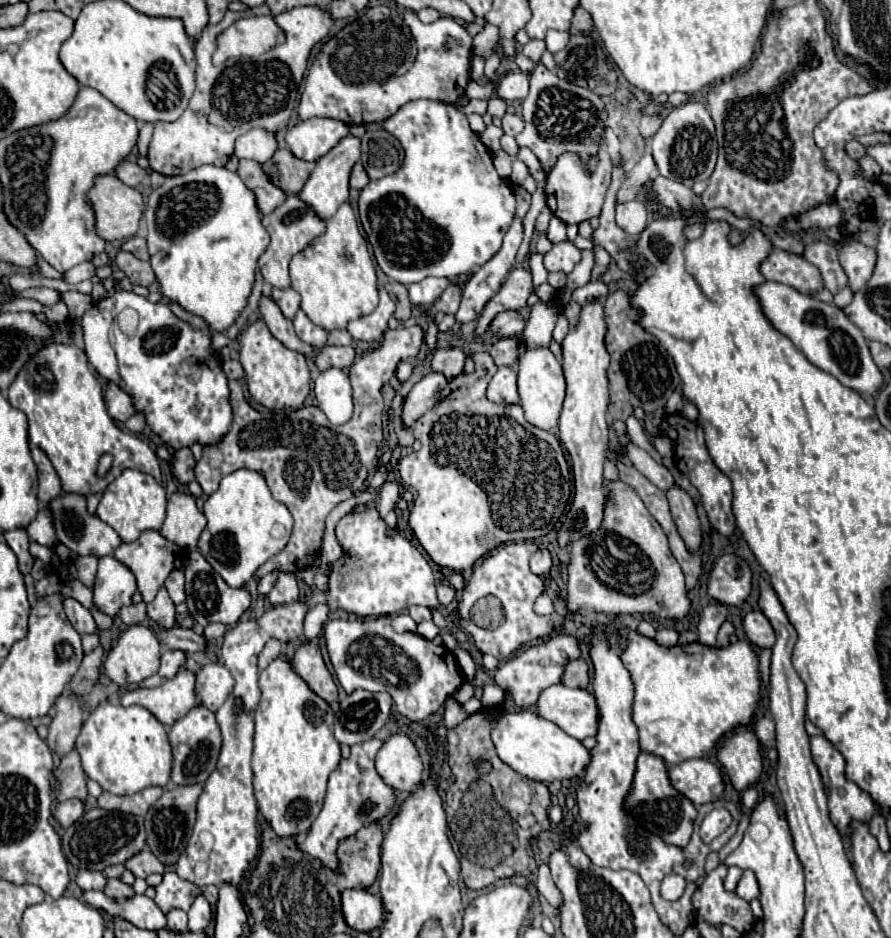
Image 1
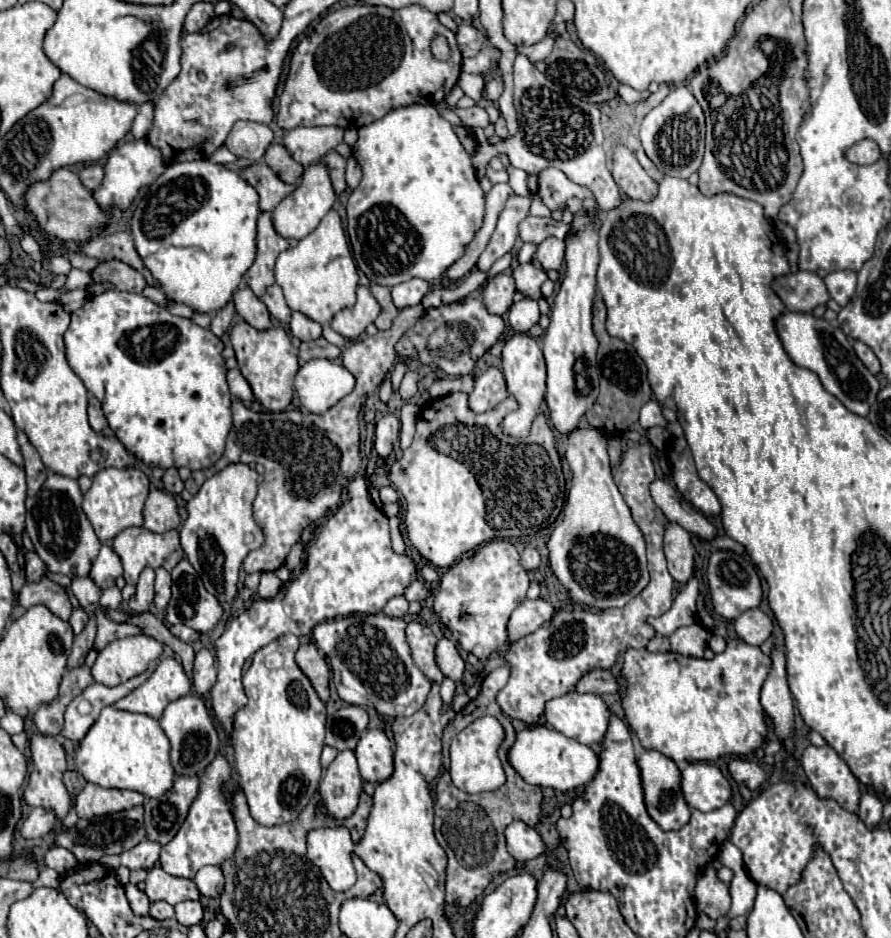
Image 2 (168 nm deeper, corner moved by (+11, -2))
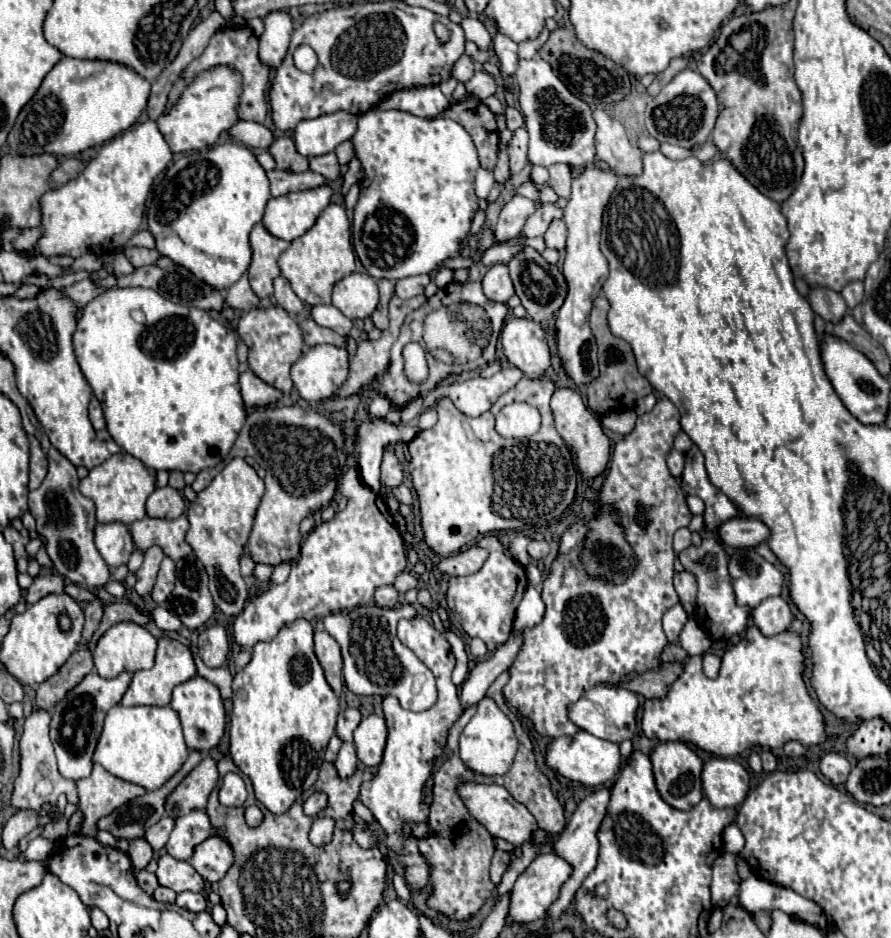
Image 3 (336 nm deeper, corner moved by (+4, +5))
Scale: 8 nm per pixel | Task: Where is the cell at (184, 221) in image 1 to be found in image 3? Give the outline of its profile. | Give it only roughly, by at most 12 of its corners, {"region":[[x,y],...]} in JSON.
{"region":[[236,142],[152,192],[156,248],[226,290],[252,260],[268,176]]}

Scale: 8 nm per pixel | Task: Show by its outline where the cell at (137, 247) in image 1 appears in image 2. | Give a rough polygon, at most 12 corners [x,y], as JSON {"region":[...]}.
{"region":[[129,233],[95,237],[83,253],[95,259],[119,259],[137,271],[143,261]]}

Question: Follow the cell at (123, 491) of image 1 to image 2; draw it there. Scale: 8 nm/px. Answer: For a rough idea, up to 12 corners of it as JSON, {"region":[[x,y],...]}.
{"region":[[109,467],[93,477],[83,511],[109,543],[143,525],[149,479]]}

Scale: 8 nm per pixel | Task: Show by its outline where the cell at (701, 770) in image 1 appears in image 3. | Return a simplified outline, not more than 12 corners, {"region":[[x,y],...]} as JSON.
{"region":[[732,758],[704,764],[702,788],[718,808],[736,808],[750,774]]}

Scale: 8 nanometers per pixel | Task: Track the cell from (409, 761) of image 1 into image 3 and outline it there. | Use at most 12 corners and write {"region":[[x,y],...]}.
{"region":[[380,716],[362,718],[354,730],[358,760],[374,768],[388,736]]}

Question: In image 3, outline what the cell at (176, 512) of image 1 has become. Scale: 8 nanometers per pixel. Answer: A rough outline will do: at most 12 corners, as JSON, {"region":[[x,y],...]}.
{"region":[[170,486],[156,488],[146,500],[152,518],[178,518],[182,494]]}

